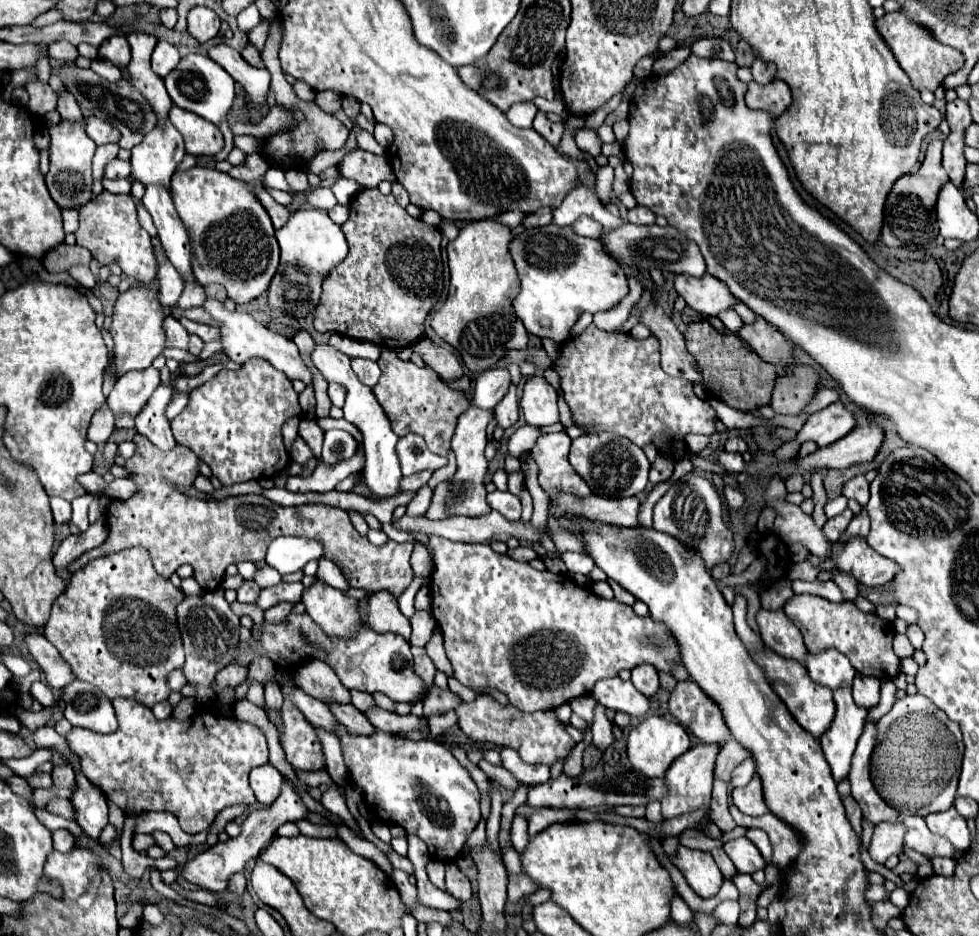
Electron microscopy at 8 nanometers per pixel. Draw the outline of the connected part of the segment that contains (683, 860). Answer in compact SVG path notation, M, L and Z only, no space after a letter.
M683 845L677 847L673 855L669 855L671 863L683 873L689 887L699 897L713 897L717 895L723 875L719 873L719 867L715 865L713 857L705 851L687 849Z

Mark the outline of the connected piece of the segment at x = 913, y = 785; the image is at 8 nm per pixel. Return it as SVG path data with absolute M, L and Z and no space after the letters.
M915 693L905 699L897 699L889 713L877 721L877 745L871 753L871 781L877 793L885 799L887 805L895 807L899 815L919 815L947 811L953 805L957 779L961 773L963 757L963 737L959 725L955 725L943 711L939 711L927 697Z

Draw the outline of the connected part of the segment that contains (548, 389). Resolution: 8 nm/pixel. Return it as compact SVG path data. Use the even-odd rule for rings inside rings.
M533 375L523 385L523 395L519 399L525 421L529 425L547 427L559 423L557 411L557 391L545 381L543 375Z

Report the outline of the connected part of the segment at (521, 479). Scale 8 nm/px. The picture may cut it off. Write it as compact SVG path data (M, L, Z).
M522 471L508 473L508 491L519 496L525 487L525 476Z

